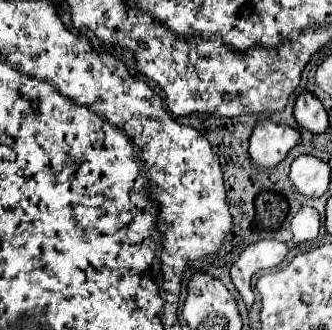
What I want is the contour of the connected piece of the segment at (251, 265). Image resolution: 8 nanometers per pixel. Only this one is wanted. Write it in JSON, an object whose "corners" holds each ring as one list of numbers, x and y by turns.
{"corners":[[262,239,262,241,248,245,242,251,242,255,238,257,238,261,230,267,232,281,234,281,236,289,240,291,242,299,248,307,254,301,254,293,252,293,252,287,250,287,252,275,262,271,262,269,278,267,284,261,286,253,288,253,286,243,276,241,276,239]]}

